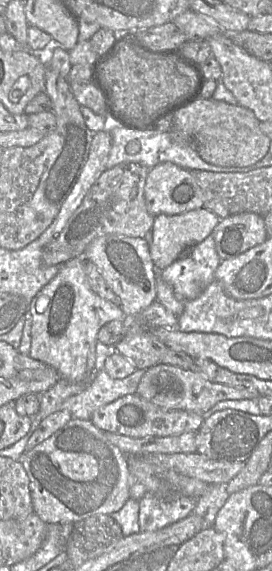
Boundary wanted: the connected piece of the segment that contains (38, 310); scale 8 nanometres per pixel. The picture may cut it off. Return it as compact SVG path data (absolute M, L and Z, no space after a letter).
M83 257L61 265L55 277L46 284L29 304L32 320L29 356L53 367L61 379L76 383L94 369L99 329L108 322L124 322L125 314L117 306L97 295L87 281Z

